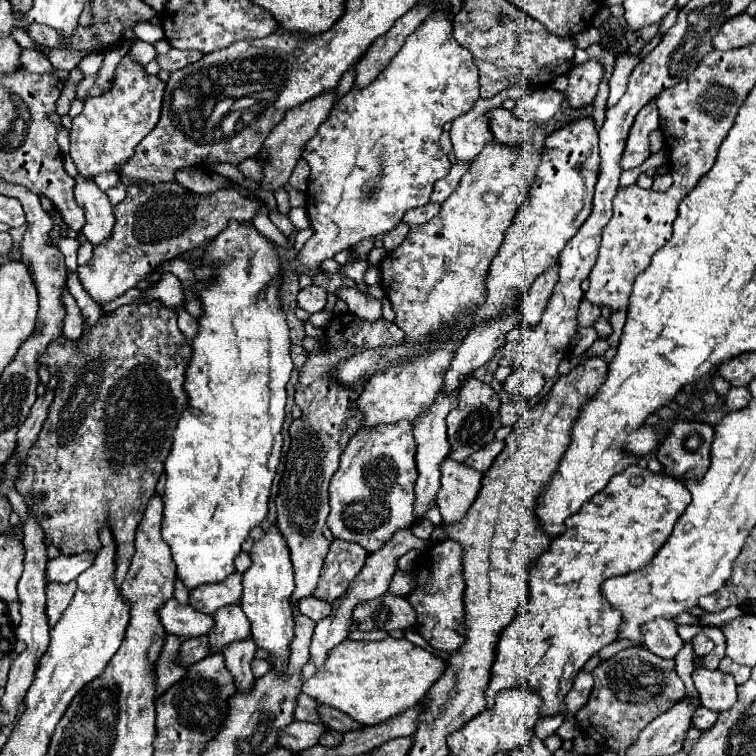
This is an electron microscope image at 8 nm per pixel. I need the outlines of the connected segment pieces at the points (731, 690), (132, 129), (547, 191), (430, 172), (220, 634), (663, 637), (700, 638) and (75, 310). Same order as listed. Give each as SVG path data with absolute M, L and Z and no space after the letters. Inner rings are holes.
M699 667L693 671L693 683L699 693L699 701L703 707L711 711L725 711L727 707L733 707L737 699L737 683L731 675L721 673L719 669L711 671L705 667Z
M125 55L113 77L111 89L101 97L89 97L83 113L73 119L69 155L77 171L85 177L95 177L101 171L115 171L117 165L133 157L133 149L155 129L161 115L165 83L157 75L149 75L141 63Z
M591 117L573 121L545 139L541 163L531 183L531 195L527 203L519 207L511 227L505 231L505 241L495 255L487 277L487 301L473 313L471 325L479 325L499 315L505 307L511 309L517 305L519 293L529 289L533 281L559 259L567 241L591 213L599 161L597 131Z
M437 5L435 15L429 15L429 19L425 23L421 23L421 27L407 37L407 41L401 47L401 51L391 59L391 63L387 65L387 69L383 69L371 85L367 85L363 89L351 89L349 93L345 93L335 103L335 107L331 109L329 119L319 127L317 135L303 147L303 155L301 155L309 163L309 169L311 169L311 173L309 173L309 187L307 187L307 211L313 211L313 231L315 231L315 235L305 243L305 247L297 255L297 261L301 261L301 265L317 269L321 261L337 255L343 249L355 247L363 239L389 233L391 229L395 229L401 223L403 215L409 209L423 207L425 203L429 203L429 197L431 197L435 181L441 179L441 177L445 177L449 173L449 169L451 169L451 161L449 161L447 153L443 153L443 149L439 145L439 137L443 133L443 125L449 123L449 121L453 121L455 117L467 113L475 105L475 101L479 99L477 77L479 77L479 73L477 73L477 67L473 63L471 53L467 49L459 47L459 43L453 39L453 23L449 21L449 13L443 13L443 9Z
M241 603L221 607L219 611L215 611L213 621L215 621L215 627L209 633L209 643L215 653L223 651L227 643L251 637L251 623L243 613Z
M653 619L643 623L643 645L663 657L663 659L675 659L675 655L681 651L683 641L677 633L677 623L671 619Z
M697 635L697 637L693 637L693 649L695 649L695 655L705 657L713 651L713 641L707 639L705 635Z
M65 287L63 291L63 303L67 307L67 315L63 321L62 333L71 340L78 339L83 333L83 320L81 311L73 299L73 295L69 293L69 289Z

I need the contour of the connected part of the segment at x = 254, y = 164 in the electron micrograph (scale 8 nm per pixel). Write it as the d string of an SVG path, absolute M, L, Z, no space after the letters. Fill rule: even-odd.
M248 158L238 165L238 169L243 172L245 177L251 178L256 182L263 179L262 165L254 158Z

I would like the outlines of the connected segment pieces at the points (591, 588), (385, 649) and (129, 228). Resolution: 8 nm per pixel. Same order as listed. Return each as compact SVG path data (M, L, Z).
M631 465L623 473L611 477L599 495L591 497L575 515L567 519L565 533L553 539L551 551L547 549L529 569L529 601L521 605L517 617L499 635L491 679L485 689L487 709L493 707L493 699L499 691L517 687L535 691L543 699L543 705L539 709L541 717L551 717L565 711L563 699L571 691L575 675L583 669L591 655L617 639L621 611L617 611L601 595L603 581L647 565L661 543L665 543L671 535L675 521L685 511L689 501L691 495L687 489L683 489L681 481L671 479L663 473L651 473L645 465Z
M385 637L381 641L351 641L345 639L327 653L325 663L303 683L303 693L347 713L361 725L387 721L391 715L405 711L427 695L431 685L445 671L443 659L415 647L407 639Z
M177 181L171 183L131 183L127 197L113 207L115 227L107 241L93 249L87 265L79 267L79 281L99 303L107 303L127 289L135 287L163 261L171 261L201 243L211 241L231 219L251 221L257 215L259 201L239 195L235 189L219 189L209 195L195 195Z

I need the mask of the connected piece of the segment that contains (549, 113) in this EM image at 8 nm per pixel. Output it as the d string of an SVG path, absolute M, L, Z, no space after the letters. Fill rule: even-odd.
M537 89L535 93L531 93L529 97L519 99L517 107L513 109L513 115L529 125L535 123L547 123L561 107L561 103L565 101L561 91L555 89Z

